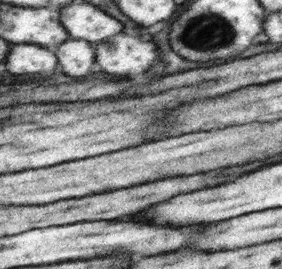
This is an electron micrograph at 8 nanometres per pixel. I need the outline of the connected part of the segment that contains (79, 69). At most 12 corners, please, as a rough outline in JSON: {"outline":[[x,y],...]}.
{"outline":[[87,41],[57,47],[61,69],[71,77],[91,73],[95,51]]}

